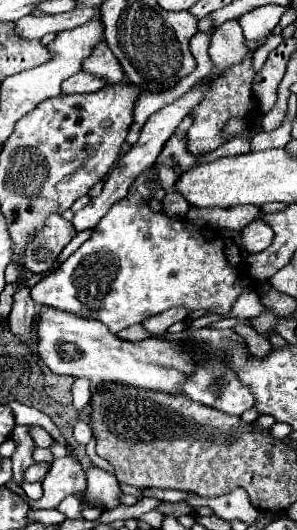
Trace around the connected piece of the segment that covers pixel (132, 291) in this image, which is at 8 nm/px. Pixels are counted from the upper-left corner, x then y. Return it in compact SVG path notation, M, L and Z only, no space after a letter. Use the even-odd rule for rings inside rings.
M147 169L133 187L127 197L117 201L107 215L93 229L91 239L87 239L59 269L47 279L39 281L31 289L31 297L35 303L51 305L55 309L63 309L65 313L79 313L79 317L95 317L95 321L103 321L111 333L119 333L121 329L141 323L147 317L153 317L171 307L185 307L187 311L203 309L209 315L229 315L237 297L245 291L253 291L263 297L265 291L275 289L269 281L257 283L245 271L241 273L237 267L229 265L229 257L225 255L225 241L219 241L219 233L211 233L209 229L199 229L195 225L181 223L179 219L171 219L163 213L153 213L147 207L147 199L151 197L151 189L145 185L149 179L157 179L155 169ZM239 279L249 279L249 285L239 285Z

